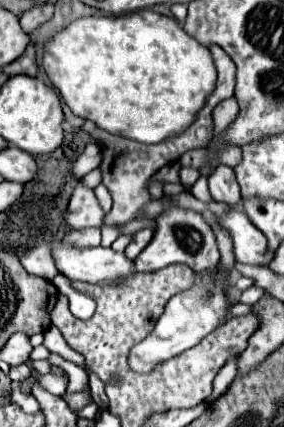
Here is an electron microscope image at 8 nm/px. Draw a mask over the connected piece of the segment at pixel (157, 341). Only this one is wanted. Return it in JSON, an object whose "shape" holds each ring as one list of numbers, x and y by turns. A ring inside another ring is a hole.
{"shape":[[195,275,195,285,189,291,177,293,171,297,171,301,165,305,163,315,157,319,155,329,141,341,137,343,131,353,129,353,129,367,135,373,151,373,159,363,177,357,185,349,195,347,203,337,207,337,219,321,225,319,227,315,227,297,223,291,215,285,213,277,201,277]]}

